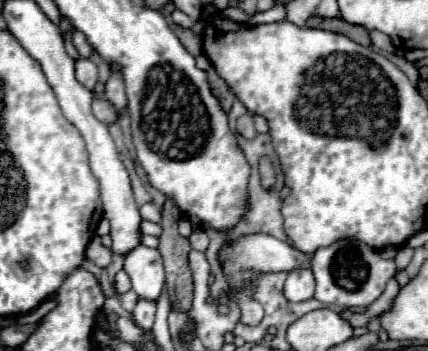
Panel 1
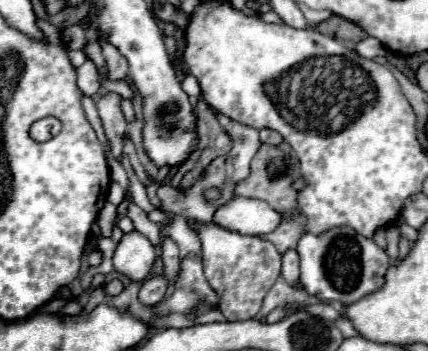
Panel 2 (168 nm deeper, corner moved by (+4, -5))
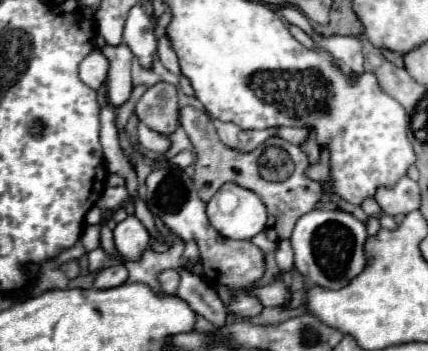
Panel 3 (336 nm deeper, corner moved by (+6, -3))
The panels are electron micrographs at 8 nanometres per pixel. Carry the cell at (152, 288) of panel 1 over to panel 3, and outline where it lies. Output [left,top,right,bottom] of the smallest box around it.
[113,216,151,262]

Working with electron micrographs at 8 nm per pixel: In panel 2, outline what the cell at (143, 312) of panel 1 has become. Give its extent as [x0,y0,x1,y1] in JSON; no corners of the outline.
[139,276,167,306]

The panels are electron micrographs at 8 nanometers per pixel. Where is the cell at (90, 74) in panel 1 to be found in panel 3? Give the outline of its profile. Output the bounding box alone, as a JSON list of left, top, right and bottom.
[79,50,107,90]

